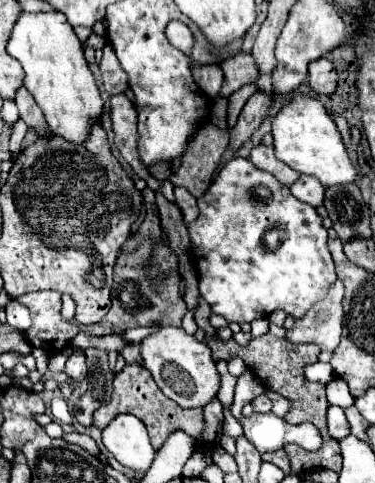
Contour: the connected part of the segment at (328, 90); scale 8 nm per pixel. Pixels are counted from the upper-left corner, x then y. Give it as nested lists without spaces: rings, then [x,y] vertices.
[[[317,59],[309,67],[309,85],[317,95],[333,95],[337,89],[337,69],[329,59]]]

